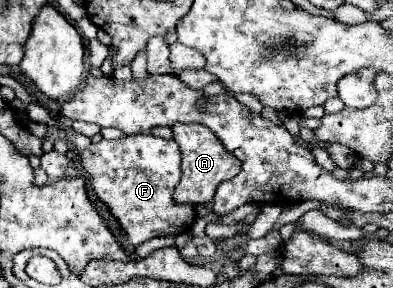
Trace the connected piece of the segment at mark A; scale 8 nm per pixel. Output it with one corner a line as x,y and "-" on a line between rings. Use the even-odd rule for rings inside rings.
174,124
174,140
180,146
182,152
182,178
176,184
174,190
174,200
180,204
208,204
214,194
216,186
224,180
234,178
240,172
240,160
226,152
222,142
216,138
216,134
202,126
202,124

